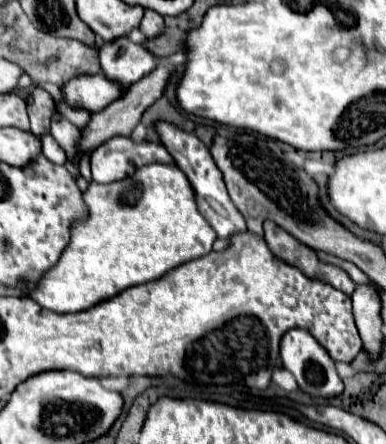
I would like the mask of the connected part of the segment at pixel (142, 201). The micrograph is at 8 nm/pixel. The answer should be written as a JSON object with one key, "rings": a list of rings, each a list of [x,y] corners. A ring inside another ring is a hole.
{"rings":[[[146,165],[140,167],[132,177],[116,183],[90,183],[90,187],[82,193],[82,199],[88,207],[86,219],[72,223],[68,249],[62,251],[58,263],[52,265],[48,273],[40,277],[38,285],[28,293],[28,297],[34,299],[40,307],[54,313],[84,311],[132,285],[162,279],[168,271],[180,267],[182,263],[210,253],[216,241],[214,229],[196,207],[194,191],[186,175],[176,165]]]}

